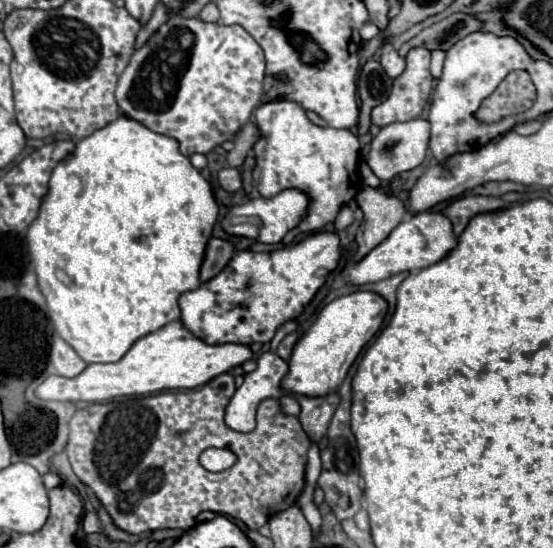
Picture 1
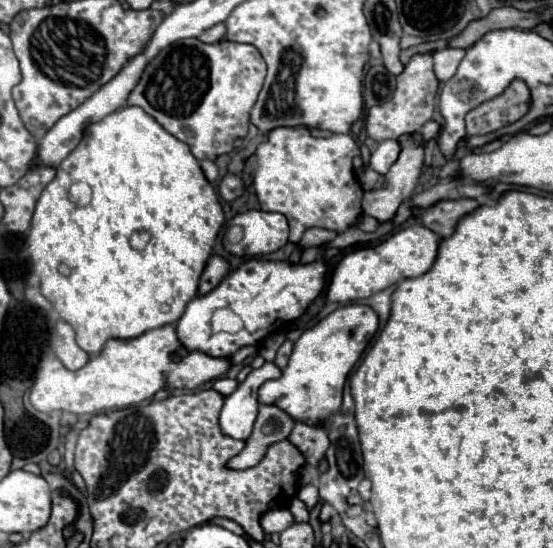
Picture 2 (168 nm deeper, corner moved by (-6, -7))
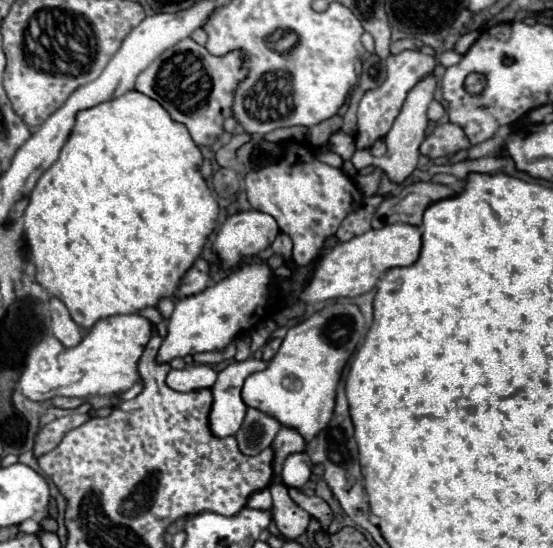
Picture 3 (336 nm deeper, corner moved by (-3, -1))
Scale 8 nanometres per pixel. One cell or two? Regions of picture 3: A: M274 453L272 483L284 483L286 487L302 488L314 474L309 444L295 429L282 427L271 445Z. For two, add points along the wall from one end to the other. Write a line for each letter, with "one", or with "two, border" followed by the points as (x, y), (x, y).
A: two, border (307, 451), (294, 452), (284, 460), (280, 473), (283, 482)

